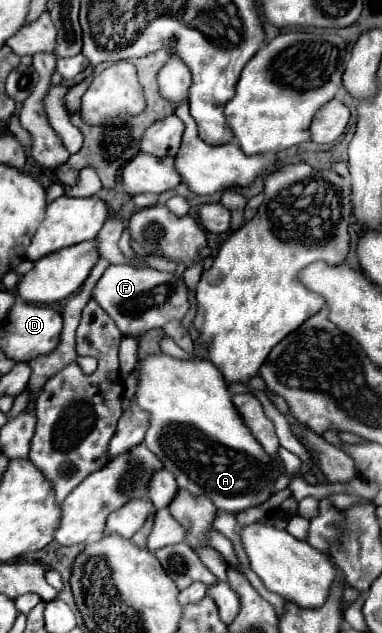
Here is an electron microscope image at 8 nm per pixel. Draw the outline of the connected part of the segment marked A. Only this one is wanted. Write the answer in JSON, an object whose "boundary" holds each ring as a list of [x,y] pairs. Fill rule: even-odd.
{"boundary":[[[164,353],[142,361],[136,403],[152,415],[144,439],[146,447],[174,473],[180,489],[194,497],[210,497],[216,509],[238,515],[274,495],[274,485],[284,473],[284,465],[278,457],[266,455],[262,445],[254,441],[230,397],[232,393],[212,361],[180,361]]]}

